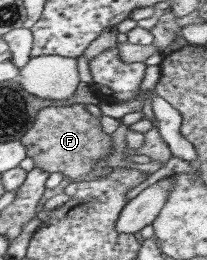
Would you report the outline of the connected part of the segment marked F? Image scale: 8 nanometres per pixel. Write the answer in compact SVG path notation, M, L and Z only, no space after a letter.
M79 103L39 109L34 122L18 142L25 147L25 154L33 160L35 168L48 174L61 172L67 180L76 180L77 176L91 172L93 164L113 150L110 135L101 131L100 119L95 119Z

